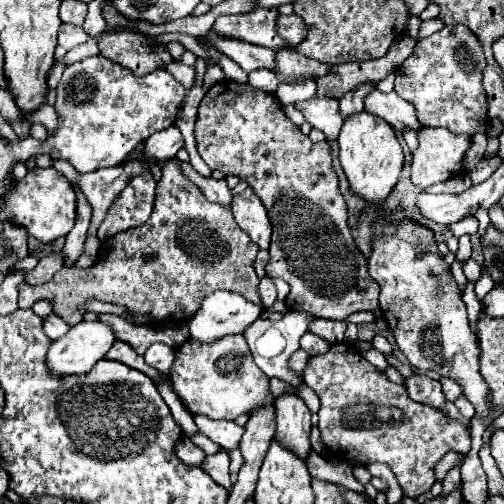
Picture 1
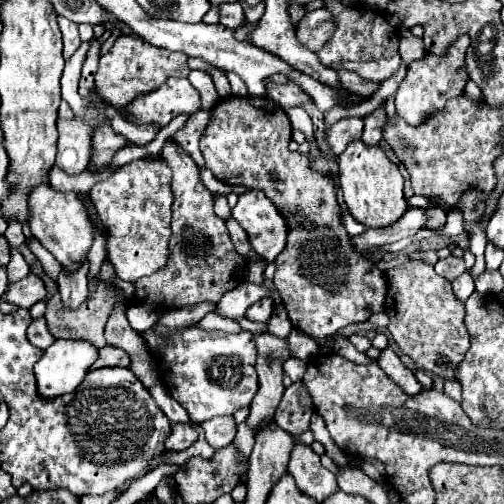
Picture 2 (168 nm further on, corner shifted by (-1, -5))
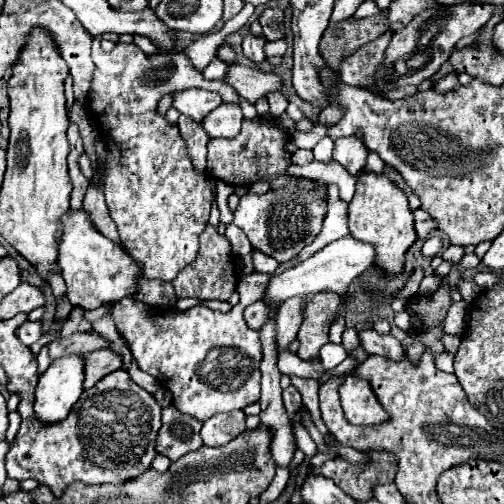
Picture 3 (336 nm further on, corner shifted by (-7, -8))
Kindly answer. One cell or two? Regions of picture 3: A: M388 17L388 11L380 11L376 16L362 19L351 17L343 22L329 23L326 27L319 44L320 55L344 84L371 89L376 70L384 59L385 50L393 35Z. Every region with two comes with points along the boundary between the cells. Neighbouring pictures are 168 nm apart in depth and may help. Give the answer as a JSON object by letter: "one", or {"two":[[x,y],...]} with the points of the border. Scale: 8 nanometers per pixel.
{"A":{"two":[[390,31],[388,30],[347,55],[336,72]]}}

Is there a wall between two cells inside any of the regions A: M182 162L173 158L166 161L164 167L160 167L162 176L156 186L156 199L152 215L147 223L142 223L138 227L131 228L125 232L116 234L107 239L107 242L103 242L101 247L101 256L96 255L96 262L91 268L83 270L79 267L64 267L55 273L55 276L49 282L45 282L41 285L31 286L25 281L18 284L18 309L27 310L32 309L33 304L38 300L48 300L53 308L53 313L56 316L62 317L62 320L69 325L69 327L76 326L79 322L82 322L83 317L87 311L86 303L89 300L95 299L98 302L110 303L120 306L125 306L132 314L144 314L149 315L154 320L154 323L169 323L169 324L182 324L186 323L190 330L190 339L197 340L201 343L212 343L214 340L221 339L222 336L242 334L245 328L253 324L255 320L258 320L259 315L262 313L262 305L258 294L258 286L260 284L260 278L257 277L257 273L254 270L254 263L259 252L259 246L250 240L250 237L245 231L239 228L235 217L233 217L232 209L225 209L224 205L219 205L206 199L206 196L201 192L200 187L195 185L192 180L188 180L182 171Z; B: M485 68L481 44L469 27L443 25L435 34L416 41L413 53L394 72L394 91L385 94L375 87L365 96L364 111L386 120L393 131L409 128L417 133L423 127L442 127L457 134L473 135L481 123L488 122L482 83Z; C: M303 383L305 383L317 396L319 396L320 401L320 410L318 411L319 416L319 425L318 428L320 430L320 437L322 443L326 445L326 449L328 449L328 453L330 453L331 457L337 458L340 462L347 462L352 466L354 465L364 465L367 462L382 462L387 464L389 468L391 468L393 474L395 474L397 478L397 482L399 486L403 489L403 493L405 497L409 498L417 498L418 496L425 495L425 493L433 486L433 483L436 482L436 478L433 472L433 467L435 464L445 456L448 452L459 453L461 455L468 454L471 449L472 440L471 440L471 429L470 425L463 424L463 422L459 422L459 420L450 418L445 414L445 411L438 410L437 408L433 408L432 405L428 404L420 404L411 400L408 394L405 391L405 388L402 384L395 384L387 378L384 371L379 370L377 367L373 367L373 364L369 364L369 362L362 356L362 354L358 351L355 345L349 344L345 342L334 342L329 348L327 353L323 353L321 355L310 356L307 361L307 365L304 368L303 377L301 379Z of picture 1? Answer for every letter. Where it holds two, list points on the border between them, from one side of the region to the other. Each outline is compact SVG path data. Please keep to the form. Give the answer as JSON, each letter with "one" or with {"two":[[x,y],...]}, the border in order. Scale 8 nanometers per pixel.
{"A":{"two":[[261,307],[236,291],[216,289],[200,302],[199,307],[186,320],[186,323]]},"B":{"two":[[393,91],[413,106],[416,118],[424,126]]},"C":"one"}

